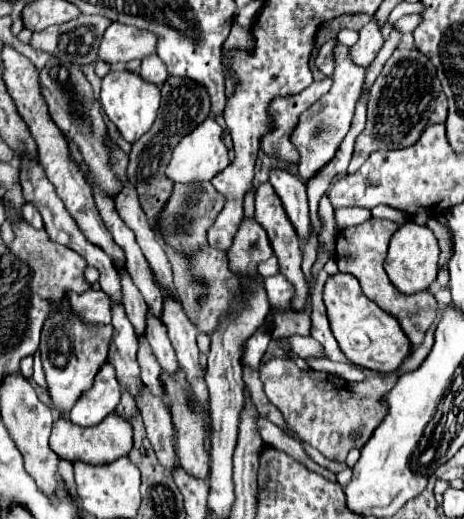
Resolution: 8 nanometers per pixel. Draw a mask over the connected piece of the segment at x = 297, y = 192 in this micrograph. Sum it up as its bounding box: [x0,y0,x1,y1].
[270,170,312,244]

